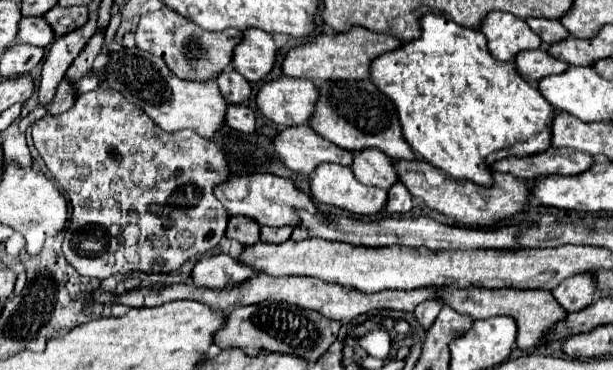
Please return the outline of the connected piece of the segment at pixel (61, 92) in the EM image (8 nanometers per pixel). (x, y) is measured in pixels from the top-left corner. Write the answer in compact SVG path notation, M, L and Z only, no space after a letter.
M62 81L60 87L58 87L58 93L56 93L56 97L54 97L54 101L52 101L50 105L46 105L46 107L48 107L48 111L50 111L52 115L58 115L58 113L62 113L62 111L68 111L72 105L74 105L72 85L70 85L68 81Z

